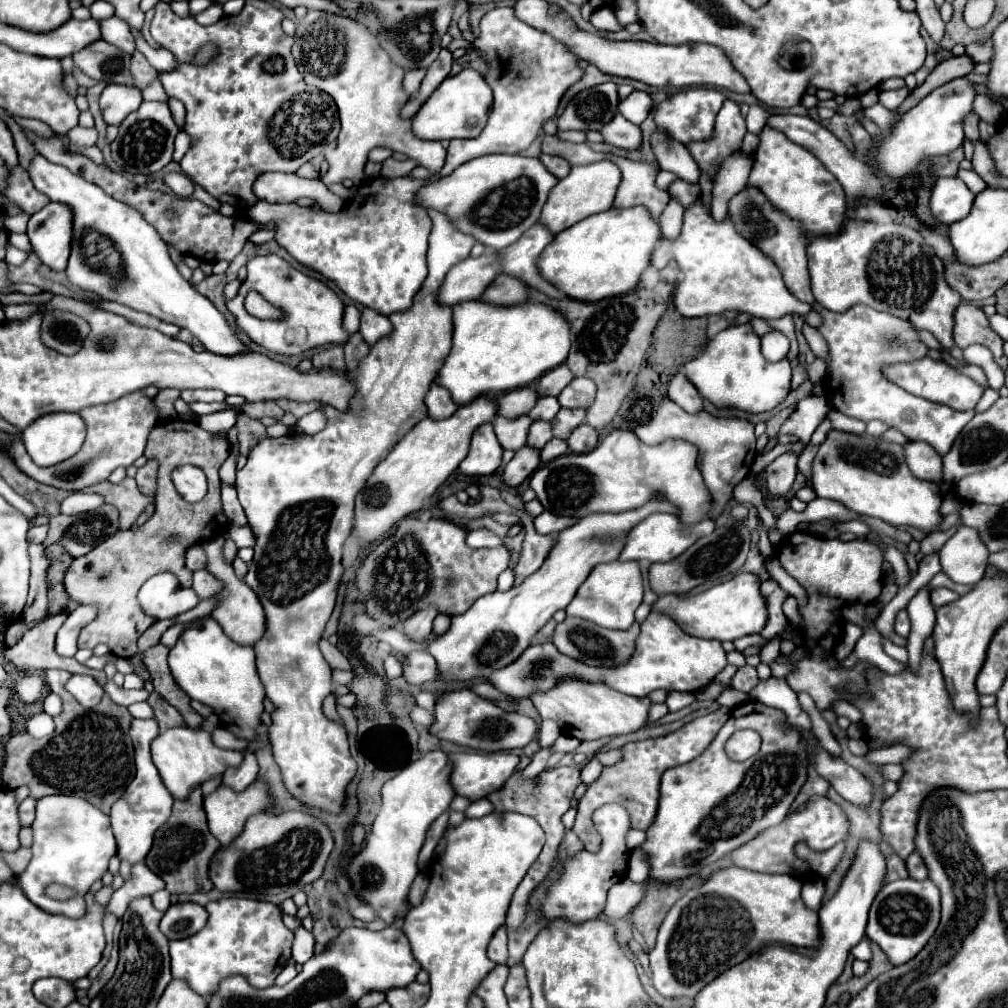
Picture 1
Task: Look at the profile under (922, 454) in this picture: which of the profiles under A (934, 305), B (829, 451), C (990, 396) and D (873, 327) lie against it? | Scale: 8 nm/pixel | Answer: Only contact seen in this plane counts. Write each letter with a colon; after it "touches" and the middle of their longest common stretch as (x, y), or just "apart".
A: apart
B: touches (910, 469)
C: apart
D: touches (928, 444)

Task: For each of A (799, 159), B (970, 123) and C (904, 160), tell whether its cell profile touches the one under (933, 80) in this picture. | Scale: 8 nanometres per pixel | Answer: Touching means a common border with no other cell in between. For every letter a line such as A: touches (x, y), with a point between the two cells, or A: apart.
A: apart
B: apart
C: touches (933, 90)

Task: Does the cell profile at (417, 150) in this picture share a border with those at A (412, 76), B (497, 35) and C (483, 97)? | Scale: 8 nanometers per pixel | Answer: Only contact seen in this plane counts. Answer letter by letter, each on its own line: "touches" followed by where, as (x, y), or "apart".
A: touches (403, 86)
B: touches (444, 162)
C: touches (419, 136)

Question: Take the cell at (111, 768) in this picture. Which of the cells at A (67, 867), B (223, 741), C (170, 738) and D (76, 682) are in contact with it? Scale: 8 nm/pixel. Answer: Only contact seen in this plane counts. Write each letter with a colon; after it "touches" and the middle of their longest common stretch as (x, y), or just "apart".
A: touches (77, 796)
B: apart
C: apart
D: touches (80, 703)

